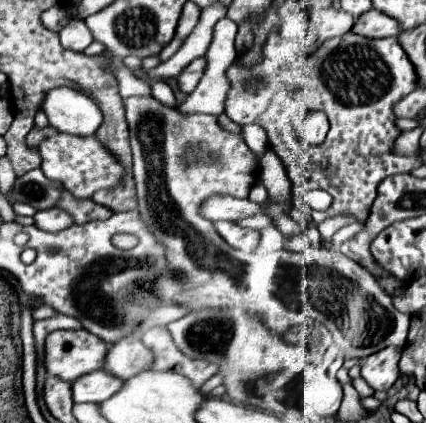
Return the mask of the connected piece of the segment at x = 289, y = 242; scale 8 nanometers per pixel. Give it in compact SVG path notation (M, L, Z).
M298 233L298 235L290 237L290 239L286 239L286 241L284 241L284 247L286 247L286 249L290 249L290 251L304 253L304 251L308 251L308 249L310 249L310 241L308 241L308 237L306 237L304 233Z

